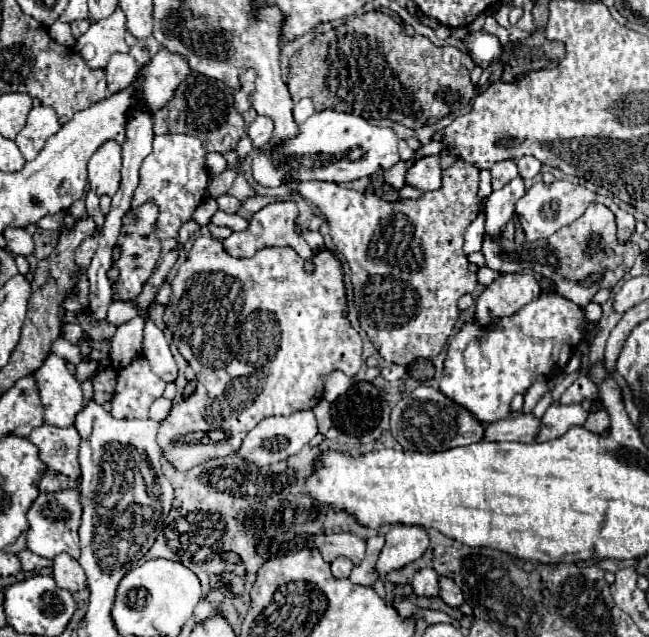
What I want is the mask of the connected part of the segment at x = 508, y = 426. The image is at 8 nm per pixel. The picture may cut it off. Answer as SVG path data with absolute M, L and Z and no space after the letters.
M516 414L516 418L498 420L486 426L486 440L492 442L534 442L540 430L540 418L534 414Z

